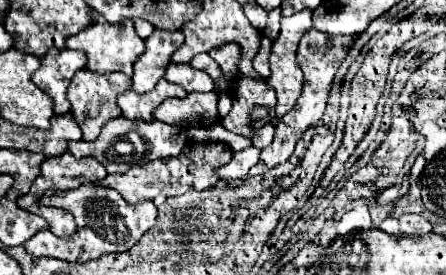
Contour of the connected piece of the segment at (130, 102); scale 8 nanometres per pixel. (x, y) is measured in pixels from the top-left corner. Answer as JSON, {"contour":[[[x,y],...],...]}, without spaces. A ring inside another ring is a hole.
{"contour":[[[160,79],[158,85],[148,93],[136,93],[126,91],[118,97],[118,107],[122,109],[122,115],[126,119],[134,121],[152,121],[152,111],[166,99],[166,97],[184,97],[188,95],[180,85],[170,83],[166,79]]]}

